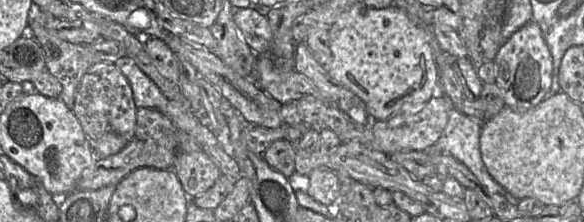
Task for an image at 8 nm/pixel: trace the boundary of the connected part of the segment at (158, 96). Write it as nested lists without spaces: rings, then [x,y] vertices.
[[[120,58],[115,66],[128,79],[137,108],[153,108],[165,112],[169,100],[157,84],[131,58]]]

